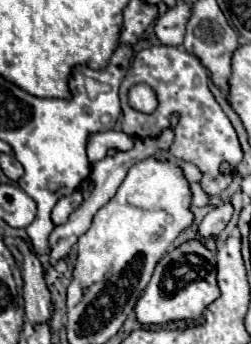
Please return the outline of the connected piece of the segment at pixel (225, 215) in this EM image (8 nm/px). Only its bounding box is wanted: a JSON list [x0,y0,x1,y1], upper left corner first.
[199,202,233,238]

